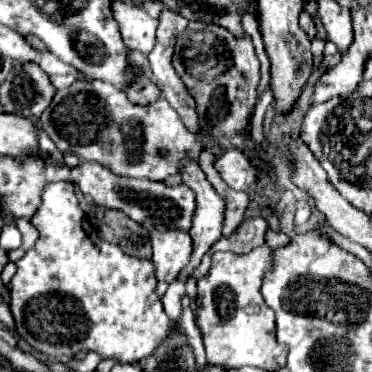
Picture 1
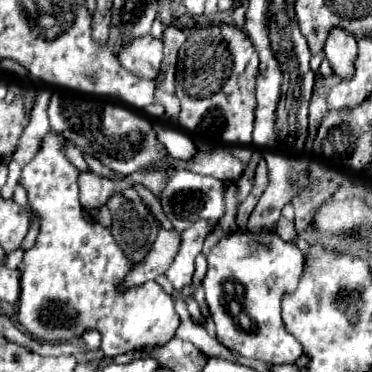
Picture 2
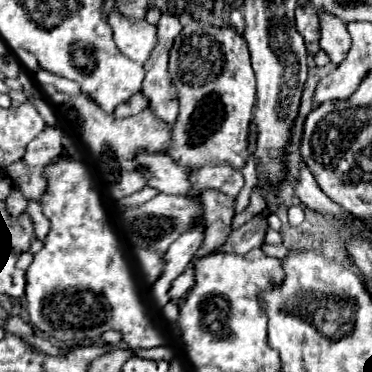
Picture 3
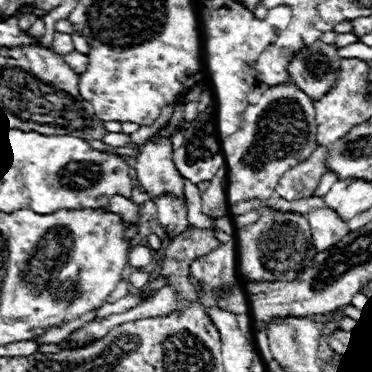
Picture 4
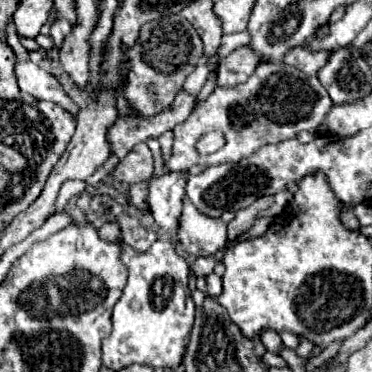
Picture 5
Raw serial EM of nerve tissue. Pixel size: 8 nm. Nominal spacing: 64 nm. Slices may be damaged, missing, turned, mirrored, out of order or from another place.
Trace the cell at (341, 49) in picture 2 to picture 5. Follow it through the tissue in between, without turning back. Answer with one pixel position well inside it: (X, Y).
(32, 12)

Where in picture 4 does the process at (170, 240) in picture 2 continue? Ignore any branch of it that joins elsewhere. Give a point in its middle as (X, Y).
(154, 166)

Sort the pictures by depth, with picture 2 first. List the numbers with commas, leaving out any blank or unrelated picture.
2, 3, 1, 5, 4

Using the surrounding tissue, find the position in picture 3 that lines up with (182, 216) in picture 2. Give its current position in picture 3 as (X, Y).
(157, 242)

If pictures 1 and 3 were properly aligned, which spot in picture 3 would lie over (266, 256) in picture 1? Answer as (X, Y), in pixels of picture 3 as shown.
(258, 261)

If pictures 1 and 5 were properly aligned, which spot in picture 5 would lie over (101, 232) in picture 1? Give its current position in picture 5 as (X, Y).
(279, 217)

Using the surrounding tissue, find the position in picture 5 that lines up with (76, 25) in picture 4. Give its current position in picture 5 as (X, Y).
(302, 341)

